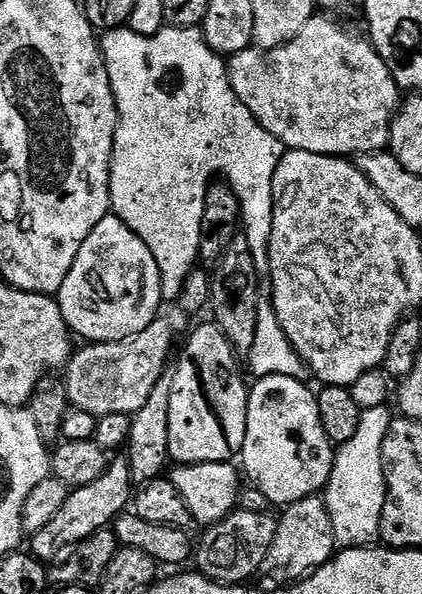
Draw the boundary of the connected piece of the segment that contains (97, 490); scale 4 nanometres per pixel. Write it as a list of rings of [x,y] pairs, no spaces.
[[[125,457],[118,458],[109,463],[106,473],[101,474],[92,484],[71,489],[64,500],[64,508],[56,512],[56,516],[45,528],[40,528],[28,542],[29,553],[33,554],[39,562],[49,564],[60,552],[60,548],[75,546],[80,540],[92,536],[97,530],[105,530],[114,522],[115,518],[131,505],[132,483],[130,469]]]

